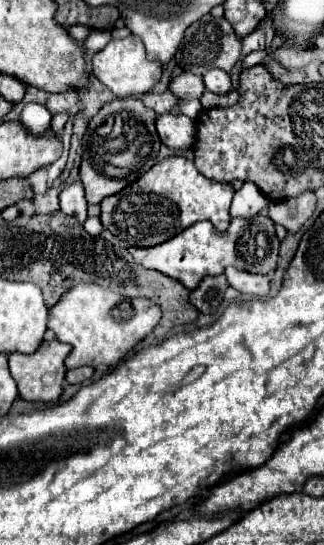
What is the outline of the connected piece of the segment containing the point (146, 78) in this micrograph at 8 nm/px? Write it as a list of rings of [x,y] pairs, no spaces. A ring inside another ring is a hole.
[[[128,36],[122,40],[110,40],[106,48],[92,56],[92,74],[112,90],[116,98],[142,96],[150,92],[162,76],[162,64],[158,60],[148,60],[144,54],[144,44],[138,36]]]

